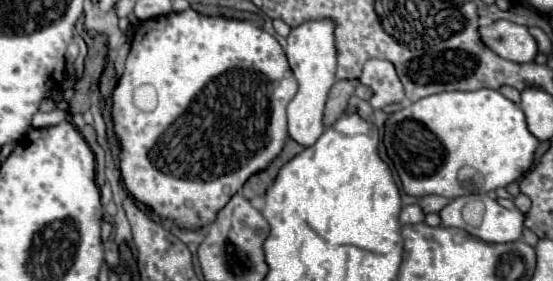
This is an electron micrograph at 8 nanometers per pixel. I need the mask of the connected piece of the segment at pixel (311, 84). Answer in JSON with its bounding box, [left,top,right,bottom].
[286,18,336,146]

